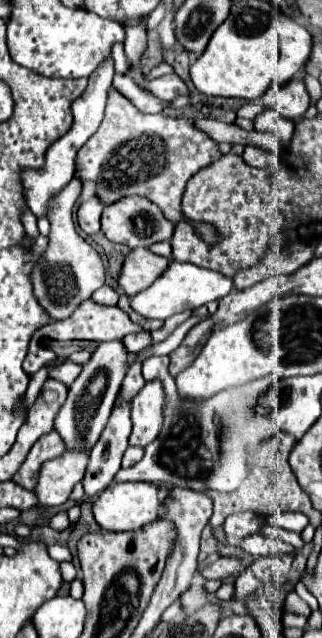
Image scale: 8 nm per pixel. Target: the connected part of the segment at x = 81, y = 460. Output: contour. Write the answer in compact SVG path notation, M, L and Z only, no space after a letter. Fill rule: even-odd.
M65 453L41 465L37 485L33 493L37 495L39 505L63 505L73 487L83 479L87 469L89 453Z

